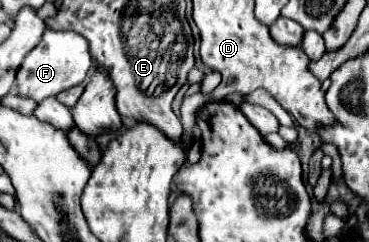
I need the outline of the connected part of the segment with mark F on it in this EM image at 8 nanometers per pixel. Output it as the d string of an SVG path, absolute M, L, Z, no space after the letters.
M45 31L41 43L33 51L29 51L17 71L17 93L37 103L45 97L55 97L59 91L83 83L87 71L91 69L91 63L89 43L85 41L85 37L67 31Z

